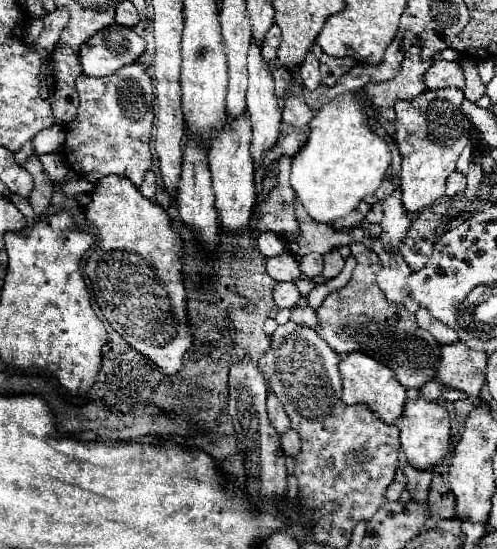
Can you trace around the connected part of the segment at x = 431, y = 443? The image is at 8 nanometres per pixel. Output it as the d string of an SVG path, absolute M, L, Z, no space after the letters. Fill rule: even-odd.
M423 398L409 400L405 404L403 416L397 422L401 430L401 448L407 458L407 464L419 470L433 470L435 466L443 464L445 458L451 456L449 448L449 414L443 406L435 402L427 402Z

